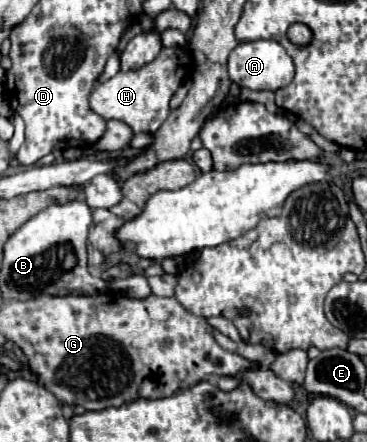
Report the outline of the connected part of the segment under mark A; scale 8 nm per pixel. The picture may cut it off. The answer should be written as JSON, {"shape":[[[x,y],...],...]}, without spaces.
{"shape":[[[243,41],[229,55],[229,77],[233,83],[247,89],[271,89],[277,91],[293,81],[295,69],[291,57],[277,41]]]}

